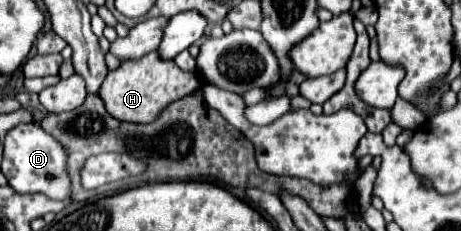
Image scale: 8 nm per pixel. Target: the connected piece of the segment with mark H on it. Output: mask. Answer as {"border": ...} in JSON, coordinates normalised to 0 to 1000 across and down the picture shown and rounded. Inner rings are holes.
{"border":[[[328,225],[306,260],[275,260],[275,277],[262,277],[249,312],[236,312],[228,355],[219,364],[215,424],[245,511],[284,537],[328,537],[371,442],[406,416],[436,372],[436,329],[419,312],[397,312],[375,260],[349,260],[341,225]]]}

